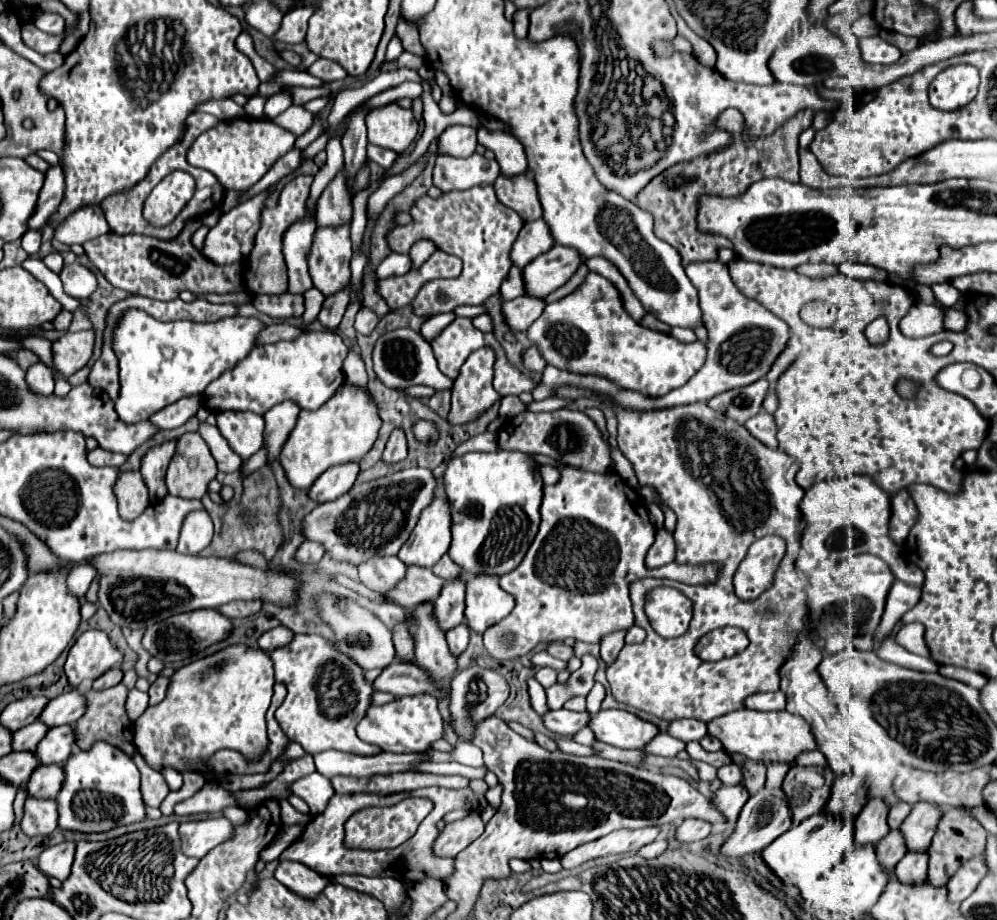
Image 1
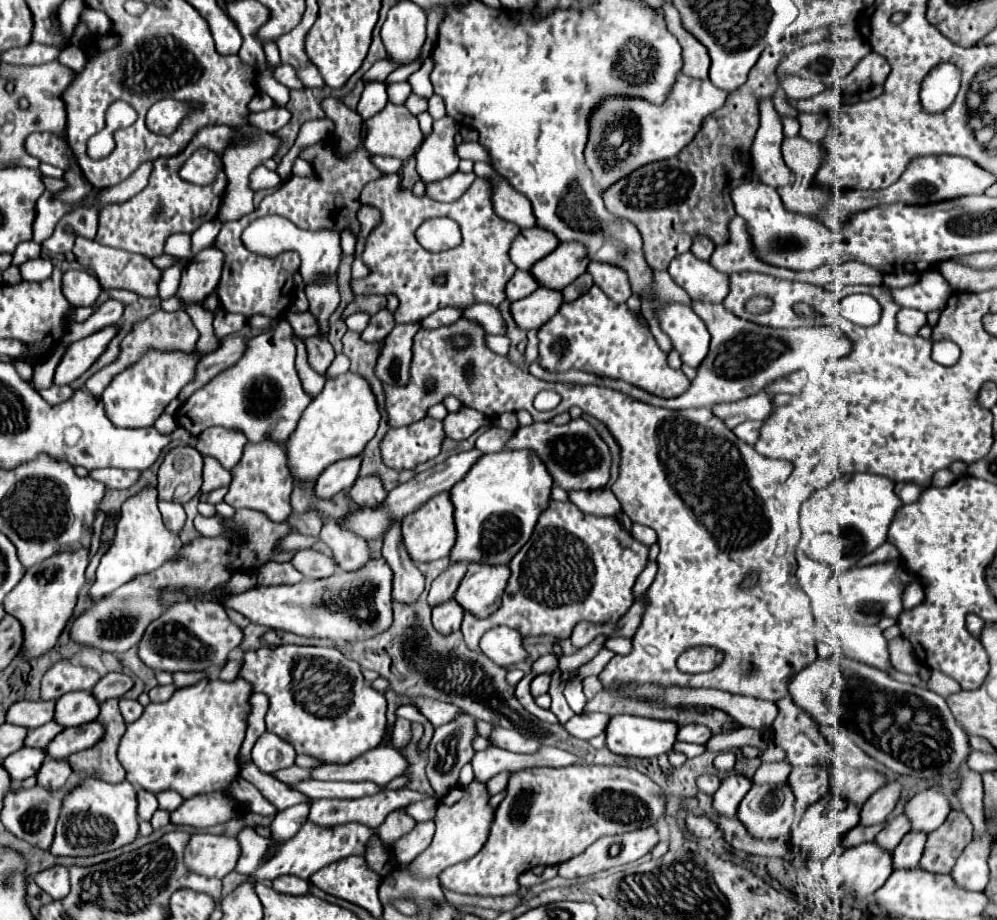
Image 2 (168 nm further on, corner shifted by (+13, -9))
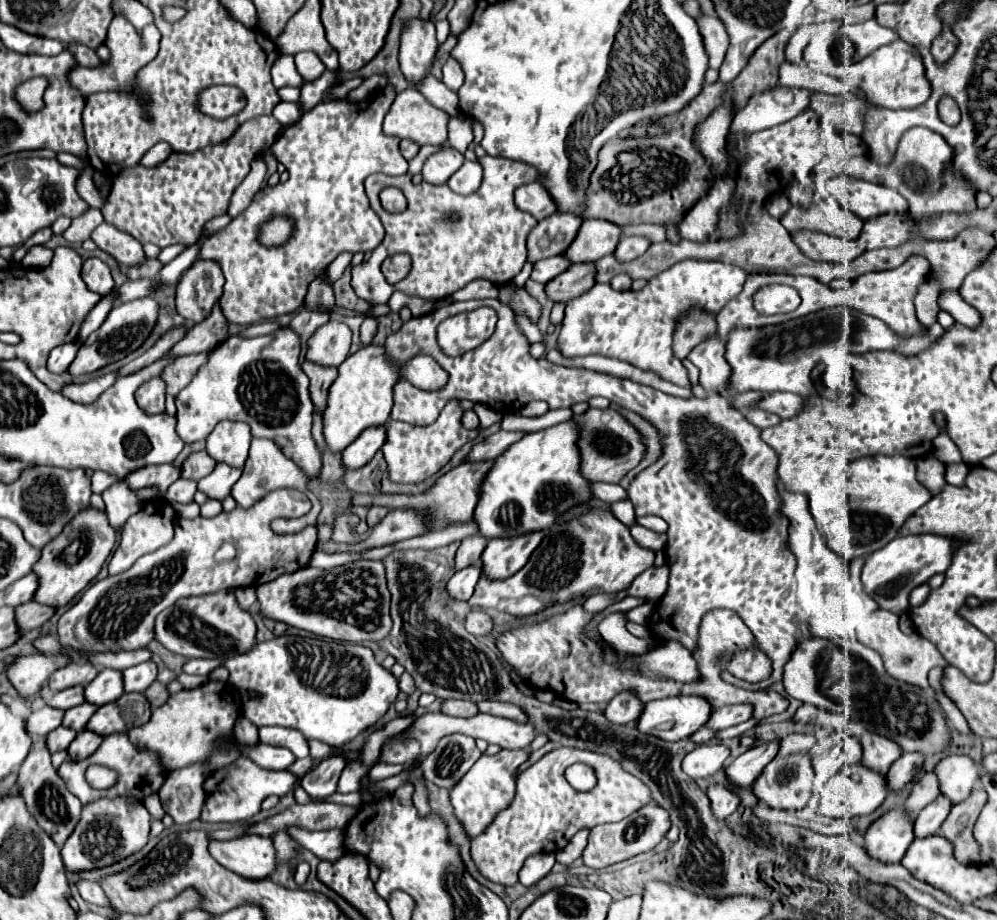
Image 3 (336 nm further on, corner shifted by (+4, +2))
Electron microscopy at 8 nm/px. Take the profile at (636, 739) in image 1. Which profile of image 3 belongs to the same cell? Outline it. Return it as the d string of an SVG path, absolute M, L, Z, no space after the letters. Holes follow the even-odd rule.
M666 697L644 705L644 711L638 719L638 729L664 741L680 741L704 727L710 713L712 705L704 697ZM670 721L674 723L674 727L670 731L664 731L662 725Z

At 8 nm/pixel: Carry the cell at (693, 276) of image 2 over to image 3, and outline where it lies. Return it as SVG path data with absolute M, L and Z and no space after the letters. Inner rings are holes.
M686 259L666 269L666 273L652 277L640 291L614 291L608 283L596 283L590 291L566 303L566 317L558 339L560 351L566 357L616 357L640 369L660 373L660 377L680 387L690 387L686 367L672 353L676 321L694 309L720 313L720 309L742 291L744 281L746 273L736 265Z

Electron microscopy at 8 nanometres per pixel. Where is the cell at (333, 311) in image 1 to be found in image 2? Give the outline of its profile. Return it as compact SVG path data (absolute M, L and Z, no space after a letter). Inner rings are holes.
M319 334L305 338L305 346L307 346L307 352L309 352L309 366L313 370L317 370L319 374L325 374L325 370L329 368L329 364L335 358L333 346Z

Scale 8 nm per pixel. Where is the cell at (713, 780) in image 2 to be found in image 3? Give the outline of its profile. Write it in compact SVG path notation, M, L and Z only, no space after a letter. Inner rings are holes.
M722 743L698 745L694 751L690 751L684 757L682 771L688 777L692 777L692 779L712 777L718 769L722 769L722 765L724 765L724 761L726 761L728 755L730 755L730 751Z

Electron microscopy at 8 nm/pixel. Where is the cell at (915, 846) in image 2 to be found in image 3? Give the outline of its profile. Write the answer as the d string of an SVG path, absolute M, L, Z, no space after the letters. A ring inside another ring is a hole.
M938 795L936 801L932 801L930 805L926 805L918 813L918 817L914 821L914 833L916 833L916 837L928 837L928 835L938 833L940 825L944 823L944 819L950 813L950 807L952 807L952 803L944 795Z

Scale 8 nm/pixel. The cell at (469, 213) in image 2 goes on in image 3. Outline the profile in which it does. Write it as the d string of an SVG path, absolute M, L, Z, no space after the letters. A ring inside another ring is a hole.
M486 155L478 161L484 167L484 181L472 195L458 195L448 185L428 185L424 181L414 185L410 175L370 175L366 179L370 205L380 217L386 235L364 263L352 267L352 287L360 299L370 305L380 305L394 291L424 299L444 299L474 279L482 277L492 283L510 283L520 273L526 263L526 237L538 221L514 205L514 191L524 183L538 181L540 173L528 163L504 157ZM384 187L398 187L406 195L406 211L388 213L382 209L378 193ZM454 215L458 221L450 221ZM394 253L408 253L412 257L412 271L400 283L390 285L380 265Z

